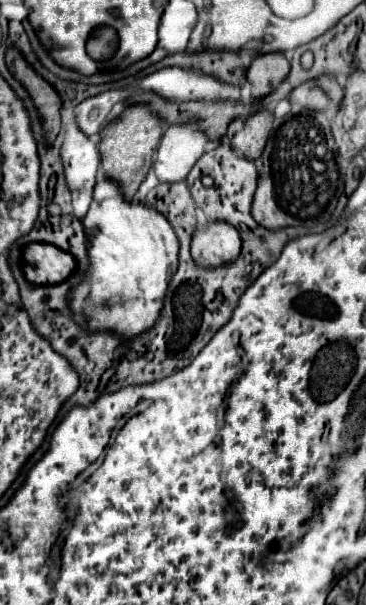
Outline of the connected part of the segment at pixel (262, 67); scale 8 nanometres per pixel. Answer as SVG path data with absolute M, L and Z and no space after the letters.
M267 53L255 57L247 71L247 81L253 85L251 97L263 99L269 95L269 91L275 91L277 85L283 83L285 75L289 75L289 61L283 53Z

